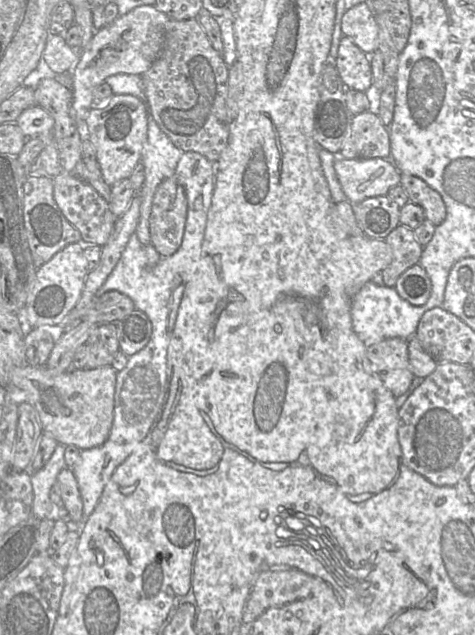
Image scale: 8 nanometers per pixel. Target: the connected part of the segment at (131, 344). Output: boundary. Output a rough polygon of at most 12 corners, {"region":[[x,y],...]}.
{"region":[[136,308],[114,324],[128,357],[151,339],[152,323]]}

